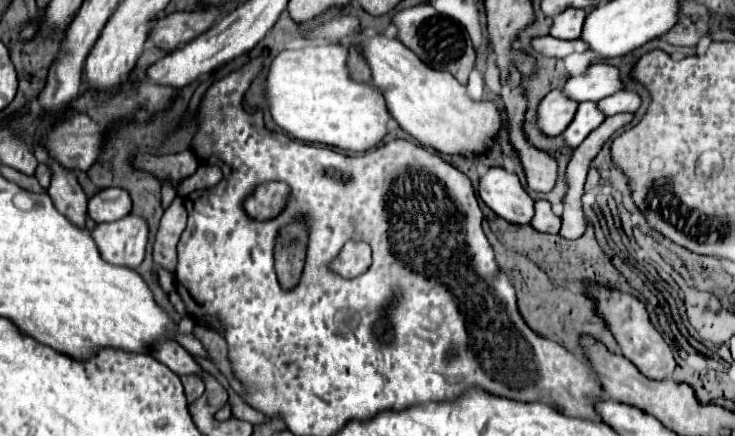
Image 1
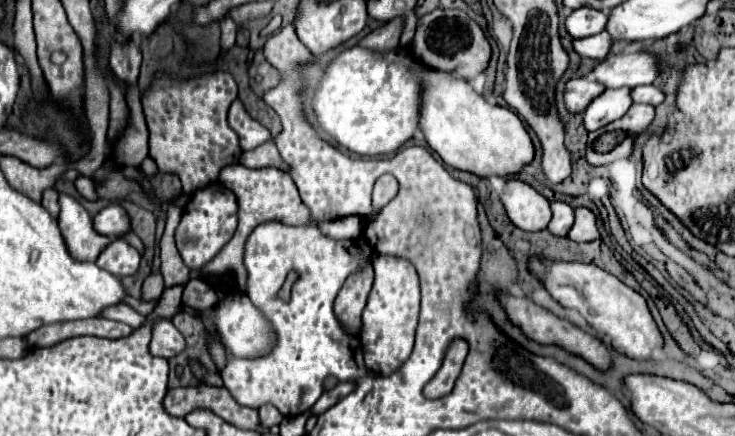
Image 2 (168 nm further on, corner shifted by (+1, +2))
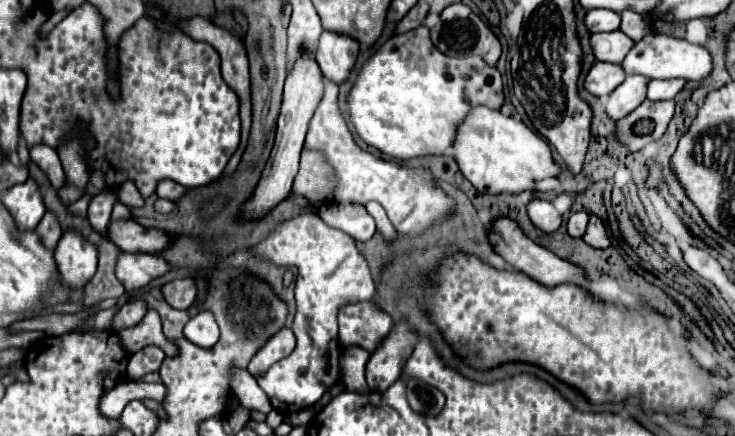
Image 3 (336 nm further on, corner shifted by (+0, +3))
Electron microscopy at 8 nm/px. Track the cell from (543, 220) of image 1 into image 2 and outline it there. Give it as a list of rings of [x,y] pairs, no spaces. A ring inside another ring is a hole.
[[[560,201],[552,203],[552,221],[548,225],[548,231],[564,237],[568,235],[568,229],[572,227],[572,223],[574,223],[574,209]]]

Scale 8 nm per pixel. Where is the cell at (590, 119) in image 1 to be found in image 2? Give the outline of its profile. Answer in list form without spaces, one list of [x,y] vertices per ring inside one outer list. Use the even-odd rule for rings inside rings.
[[[606,89],[602,95],[598,95],[584,111],[586,129],[596,131],[620,119],[632,105],[630,93],[630,89]]]

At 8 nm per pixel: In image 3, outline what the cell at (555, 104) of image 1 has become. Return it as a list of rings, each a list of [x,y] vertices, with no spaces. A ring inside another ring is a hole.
[[[595,62],[583,82],[583,88],[593,96],[603,98],[603,96],[609,96],[609,92],[613,92],[613,88],[617,88],[623,80],[625,80],[625,74],[621,72],[621,66]]]

